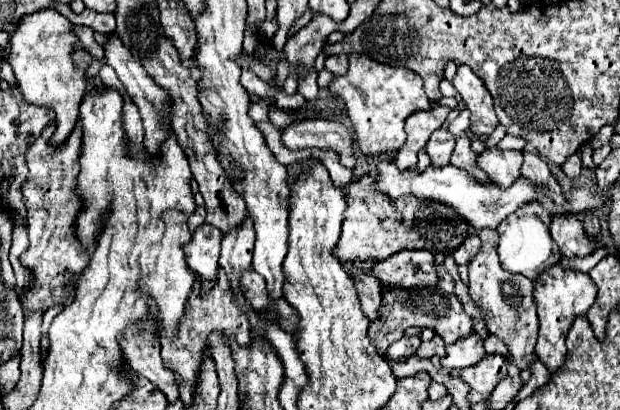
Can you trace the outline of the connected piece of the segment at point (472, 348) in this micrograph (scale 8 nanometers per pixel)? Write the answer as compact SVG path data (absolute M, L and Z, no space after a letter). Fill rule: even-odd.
M474 332L474 336L468 336L466 340L458 340L458 344L446 346L444 362L446 362L446 368L450 368L450 370L454 370L454 368L468 368L468 366L478 364L484 356L486 356L484 342Z

